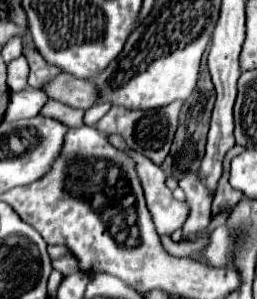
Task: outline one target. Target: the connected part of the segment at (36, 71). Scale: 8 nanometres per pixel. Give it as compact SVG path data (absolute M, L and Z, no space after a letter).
M23 44L23 56L29 60L29 86L31 88L41 88L45 82L49 82L57 72L61 72L57 66L47 64L35 48L31 48L29 44Z

